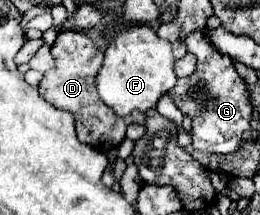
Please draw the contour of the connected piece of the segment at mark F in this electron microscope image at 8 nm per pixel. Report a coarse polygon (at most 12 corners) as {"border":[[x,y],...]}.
{"border":[[117,31],[95,83],[117,115],[149,111],[177,81],[171,43]]}

